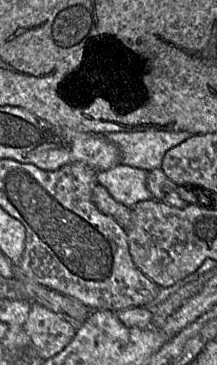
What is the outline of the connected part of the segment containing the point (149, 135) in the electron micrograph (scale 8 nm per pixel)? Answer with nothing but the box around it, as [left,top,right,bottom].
[103,130,194,171]

